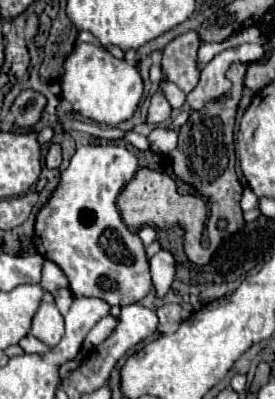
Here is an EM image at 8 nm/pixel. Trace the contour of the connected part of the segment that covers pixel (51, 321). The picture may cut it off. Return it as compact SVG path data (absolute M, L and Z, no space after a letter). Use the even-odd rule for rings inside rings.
M50 302L40 304L38 312L32 318L30 334L48 346L56 346L60 342L60 338L64 336L64 318L58 312L56 304Z

